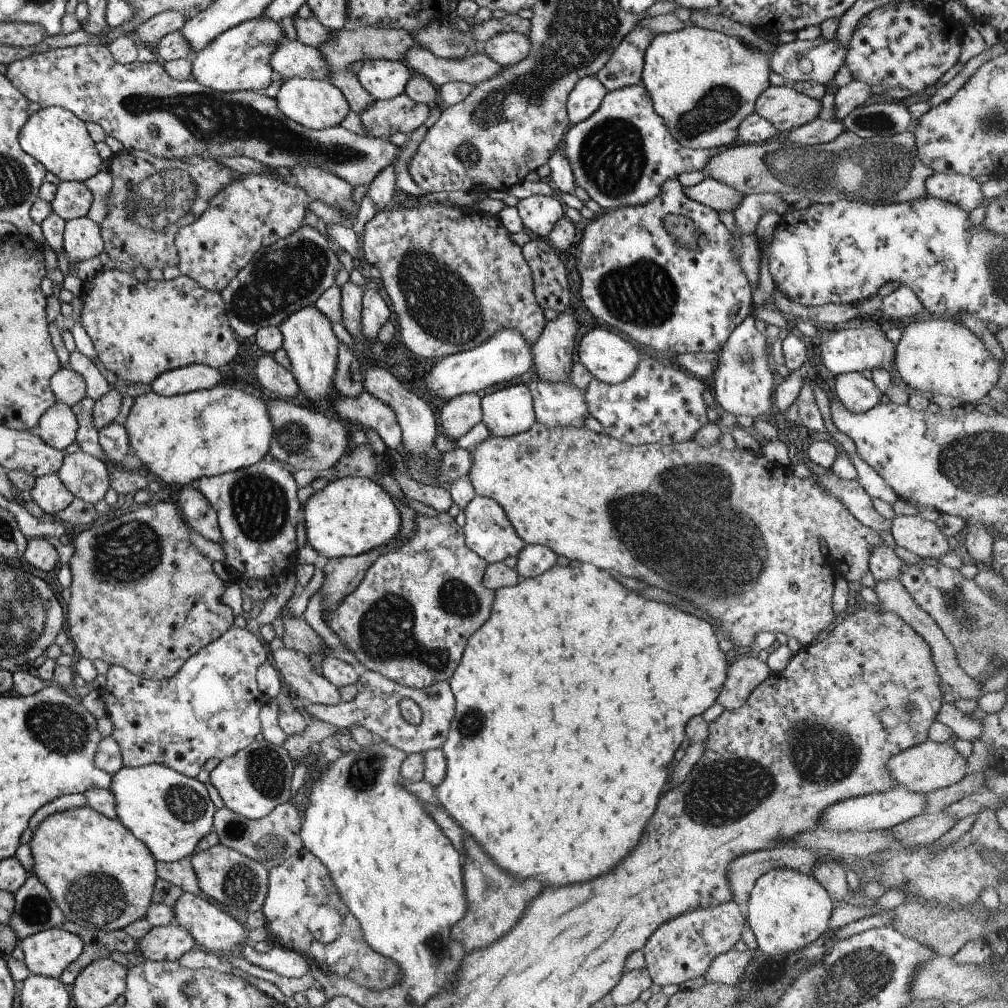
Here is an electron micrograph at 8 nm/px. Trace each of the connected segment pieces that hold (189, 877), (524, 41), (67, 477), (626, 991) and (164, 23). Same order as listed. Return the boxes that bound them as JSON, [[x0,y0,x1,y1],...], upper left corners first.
[[155,858,204,898],[479,31,530,67],[56,451,109,505],[607,968,651,1005],[133,10,186,48]]

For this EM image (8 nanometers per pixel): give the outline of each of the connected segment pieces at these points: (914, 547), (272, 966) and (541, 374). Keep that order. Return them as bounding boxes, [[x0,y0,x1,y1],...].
[[888,515,949,561],[235,944,309,978],[531,310,578,383]]

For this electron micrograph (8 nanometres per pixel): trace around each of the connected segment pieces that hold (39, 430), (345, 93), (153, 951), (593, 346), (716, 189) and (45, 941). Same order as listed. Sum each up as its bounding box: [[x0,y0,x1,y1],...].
[[34,401,78,451],[316,26,419,113],[137,923,194,961],[577,328,641,385],[681,178,744,212],[19,927,83,979]]

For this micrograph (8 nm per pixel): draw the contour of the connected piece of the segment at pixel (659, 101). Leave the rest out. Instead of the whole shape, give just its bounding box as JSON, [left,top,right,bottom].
[641,26,770,149]

